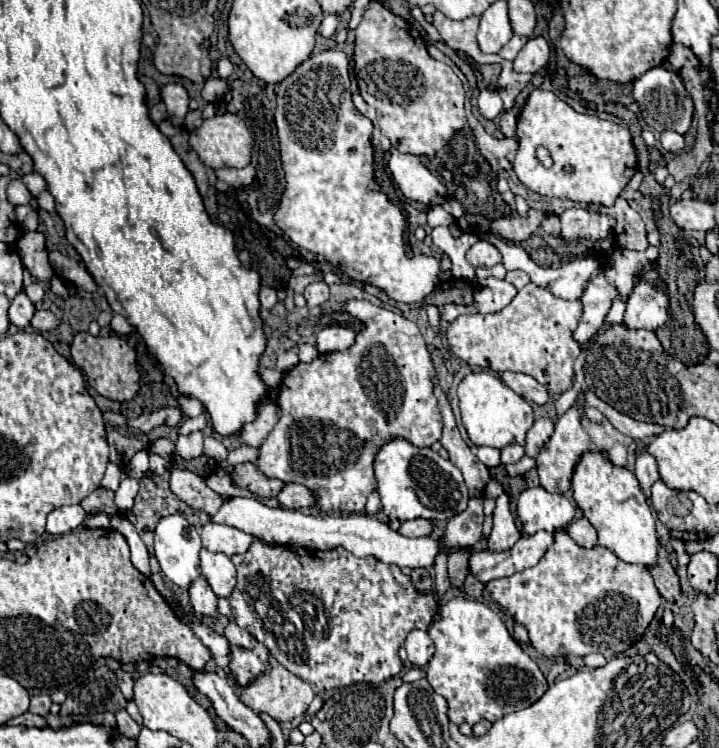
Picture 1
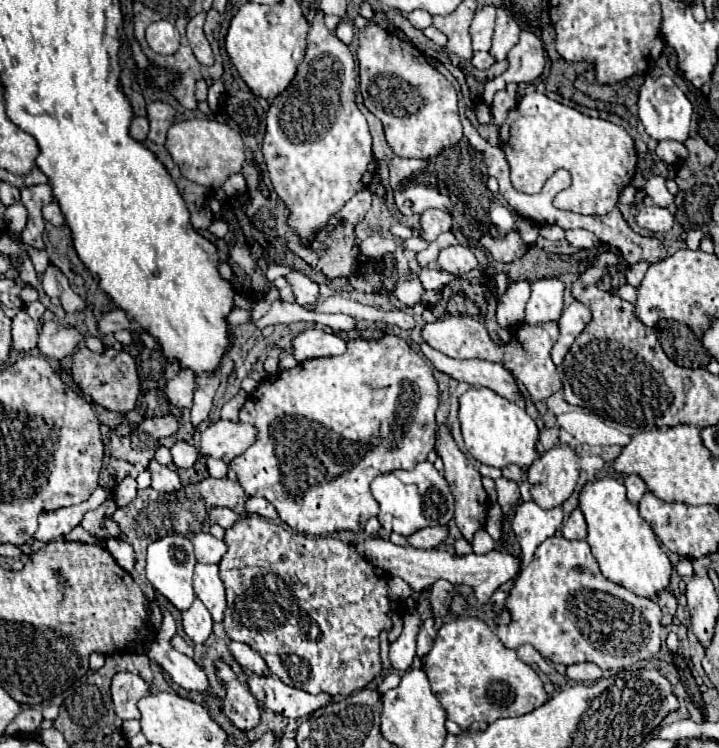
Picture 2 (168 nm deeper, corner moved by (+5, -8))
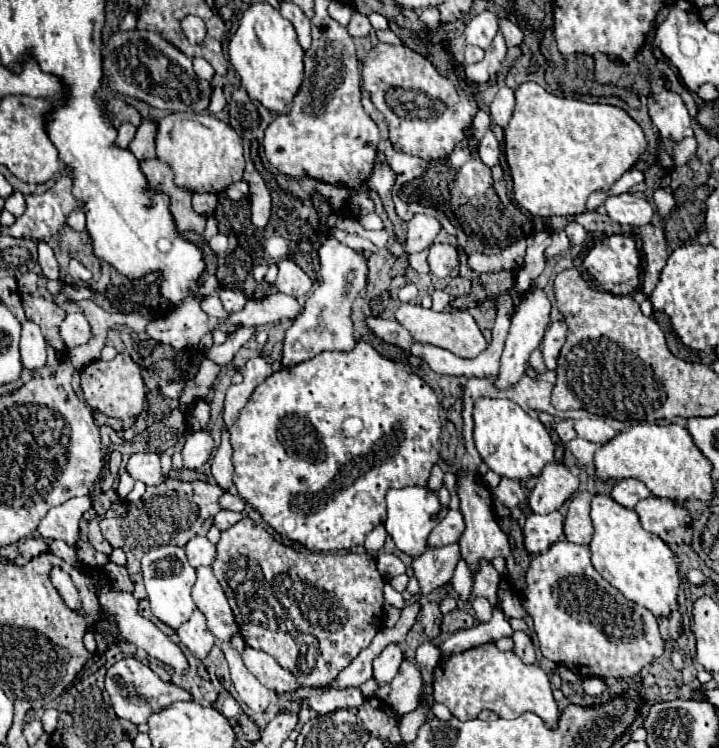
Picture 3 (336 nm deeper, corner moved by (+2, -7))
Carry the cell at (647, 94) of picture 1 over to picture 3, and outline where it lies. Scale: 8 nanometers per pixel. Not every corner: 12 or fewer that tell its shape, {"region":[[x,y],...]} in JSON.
{"region":[[674,91],[648,97],[664,139],[692,135],[690,115]]}

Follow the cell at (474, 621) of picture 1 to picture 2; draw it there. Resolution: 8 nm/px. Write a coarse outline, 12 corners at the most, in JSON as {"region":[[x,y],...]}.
{"region":[[455,618],[421,658],[461,730],[549,698],[481,618]]}

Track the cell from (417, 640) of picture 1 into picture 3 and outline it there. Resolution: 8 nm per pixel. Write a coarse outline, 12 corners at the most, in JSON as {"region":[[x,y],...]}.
{"region":[[392,643],[372,661],[376,697],[398,673],[402,649]]}

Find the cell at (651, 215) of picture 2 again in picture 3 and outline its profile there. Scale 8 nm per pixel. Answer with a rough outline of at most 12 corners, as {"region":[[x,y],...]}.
{"region":[[632,193],[606,195],[602,207],[612,221],[640,227],[654,207]]}

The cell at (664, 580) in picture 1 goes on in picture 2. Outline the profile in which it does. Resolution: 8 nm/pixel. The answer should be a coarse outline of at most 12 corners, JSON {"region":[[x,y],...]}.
{"region":[[663,590],[655,600],[663,610],[663,626],[671,624],[677,600]]}

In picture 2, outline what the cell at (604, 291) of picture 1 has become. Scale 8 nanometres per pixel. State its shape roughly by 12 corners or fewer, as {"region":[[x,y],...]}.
{"region":[[577,300],[559,318],[561,336],[551,350],[557,366],[591,322],[591,310]]}

